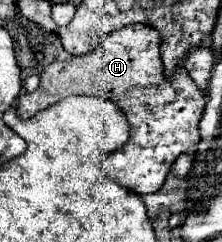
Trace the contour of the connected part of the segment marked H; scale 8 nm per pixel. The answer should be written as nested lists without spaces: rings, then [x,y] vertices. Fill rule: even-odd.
[[[136,23],[110,33],[92,53],[84,57],[70,57],[44,67],[40,75],[40,87],[34,93],[24,93],[20,97],[16,107],[18,117],[30,119],[38,111],[58,103],[68,95],[114,98],[117,106],[122,107],[121,110],[127,110],[125,116],[130,123],[130,138],[122,149],[106,157],[104,171],[110,179],[138,195],[156,193],[178,155],[198,143],[198,117],[202,117],[206,103],[204,93],[198,91],[196,83],[182,67],[176,69],[172,79],[166,79],[160,43],[162,37],[158,31]],[[123,97],[144,97],[142,103],[146,105],[141,107],[137,101],[127,101]]]

